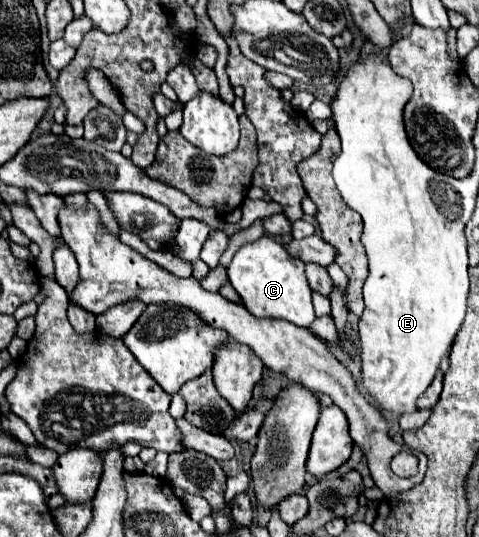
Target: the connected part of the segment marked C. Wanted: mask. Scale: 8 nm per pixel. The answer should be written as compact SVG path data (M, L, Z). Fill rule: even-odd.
M260 237L254 243L242 245L228 265L228 279L242 297L244 307L256 317L283 319L298 327L310 327L316 319L312 309L312 291L304 275L304 263L290 257L288 251L270 237Z

